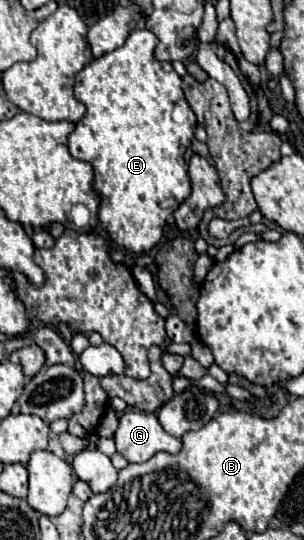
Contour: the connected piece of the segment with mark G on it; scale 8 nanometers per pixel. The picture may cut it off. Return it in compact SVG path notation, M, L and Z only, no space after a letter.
M136 409L124 411L114 441L118 453L130 463L144 463L158 451L178 453L182 447L180 439L162 429L156 413L144 413Z

